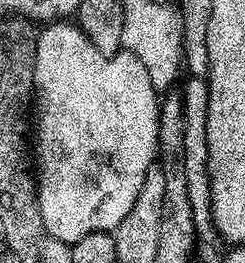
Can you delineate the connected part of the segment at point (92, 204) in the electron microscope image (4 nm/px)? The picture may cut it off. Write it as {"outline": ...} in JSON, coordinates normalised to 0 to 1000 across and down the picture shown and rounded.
{"outline":[[[241,72],[192,91],[155,129],[139,354],[147,430],[155,414],[147,700],[184,897],[302,932],[343,894],[461,878],[506,817],[539,802],[539,772],[555,772],[555,741],[588,711],[588,665],[604,665],[645,597],[653,354],[620,331],[588,240],[510,194],[461,202],[453,217],[424,209],[314,91]]]}

